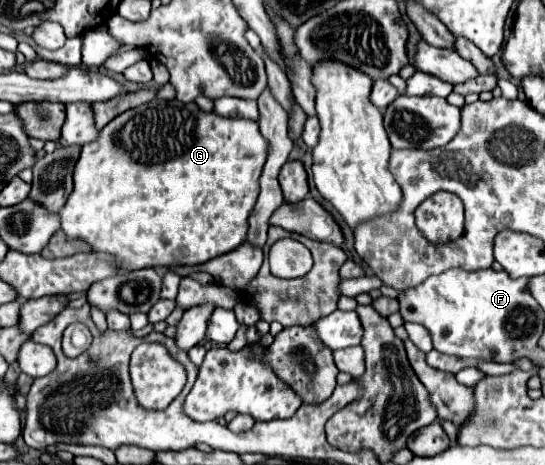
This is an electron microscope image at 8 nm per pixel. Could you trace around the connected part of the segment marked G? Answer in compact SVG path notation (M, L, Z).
M152 99L150 103L144 103L136 109L128 109L116 119L112 119L98 135L96 141L86 143L82 147L80 159L76 161L74 167L74 189L66 201L66 205L60 211L60 225L62 231L66 233L68 239L80 239L92 247L92 253L106 253L112 255L118 269L122 271L134 271L134 269L170 269L170 267L194 267L200 263L206 263L218 255L230 253L236 249L240 243L244 243L246 233L248 233L248 217L252 215L252 209L258 199L258 179L262 173L262 165L266 161L266 139L260 135L258 123L248 121L248 119L226 119L218 117L216 113L202 113L196 103L182 103L178 99L166 101L166 99Z

